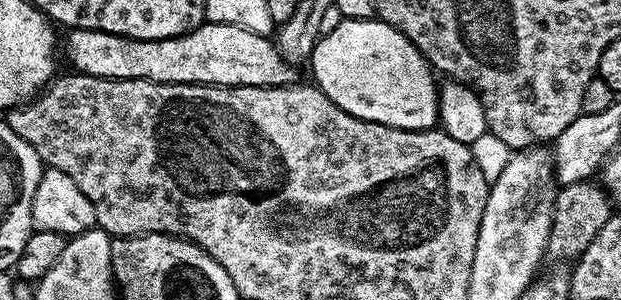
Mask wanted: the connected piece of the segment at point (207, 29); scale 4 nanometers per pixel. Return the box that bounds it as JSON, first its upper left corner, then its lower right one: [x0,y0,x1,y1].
[62,20,301,87]

